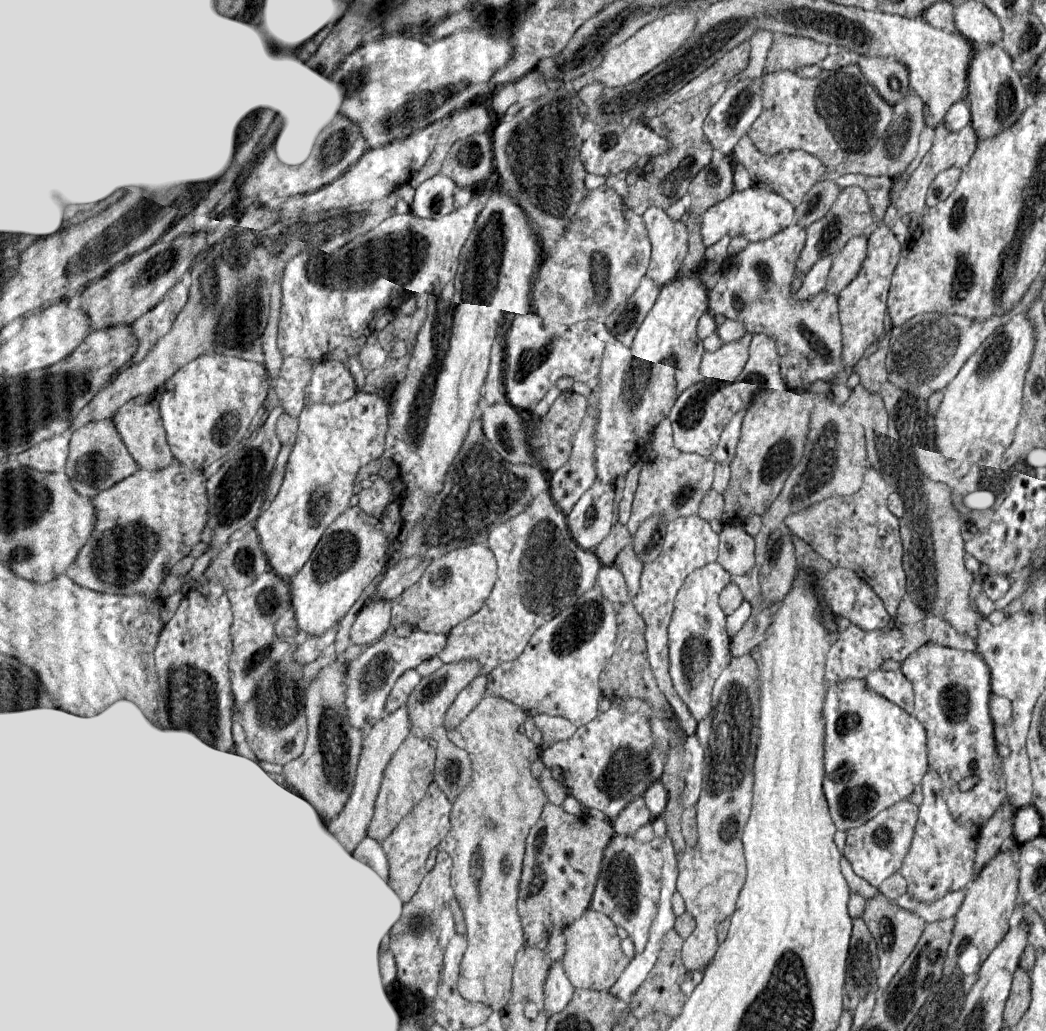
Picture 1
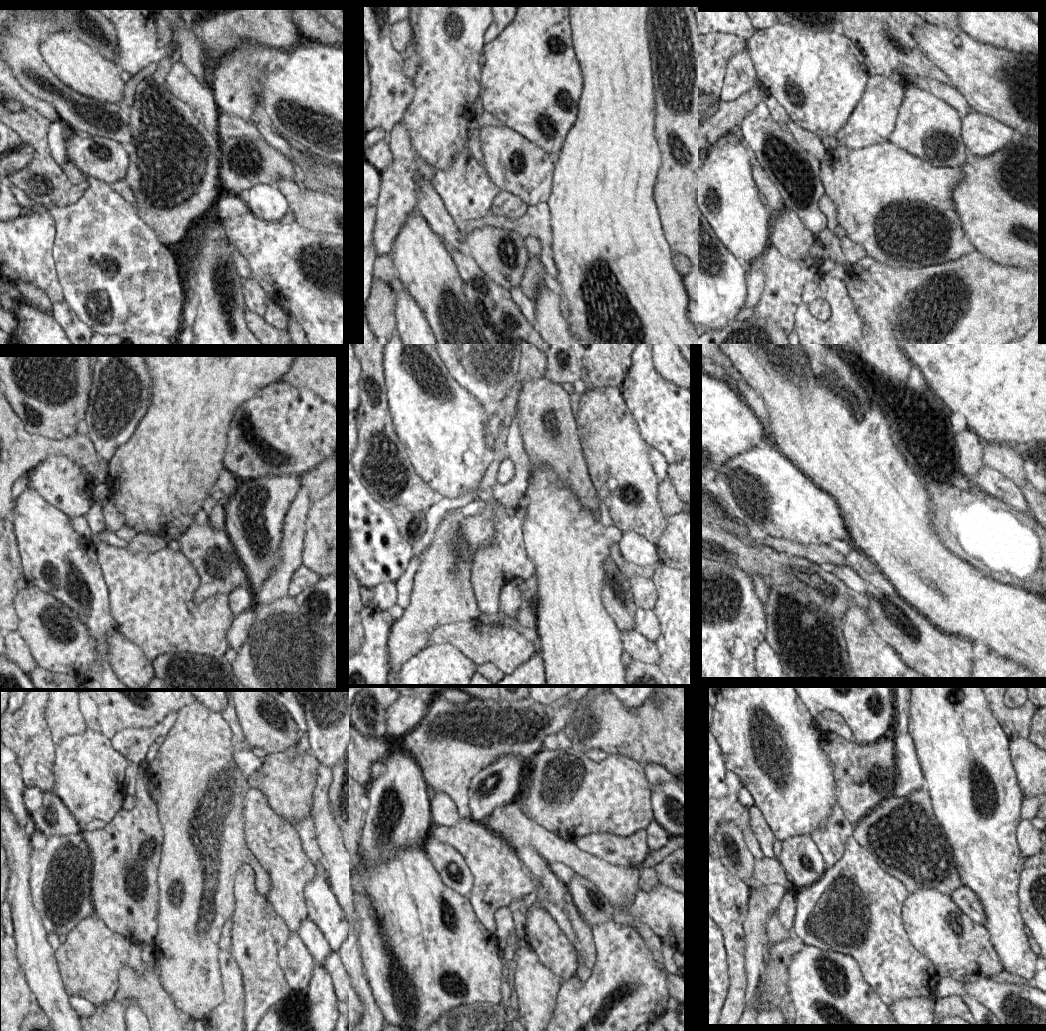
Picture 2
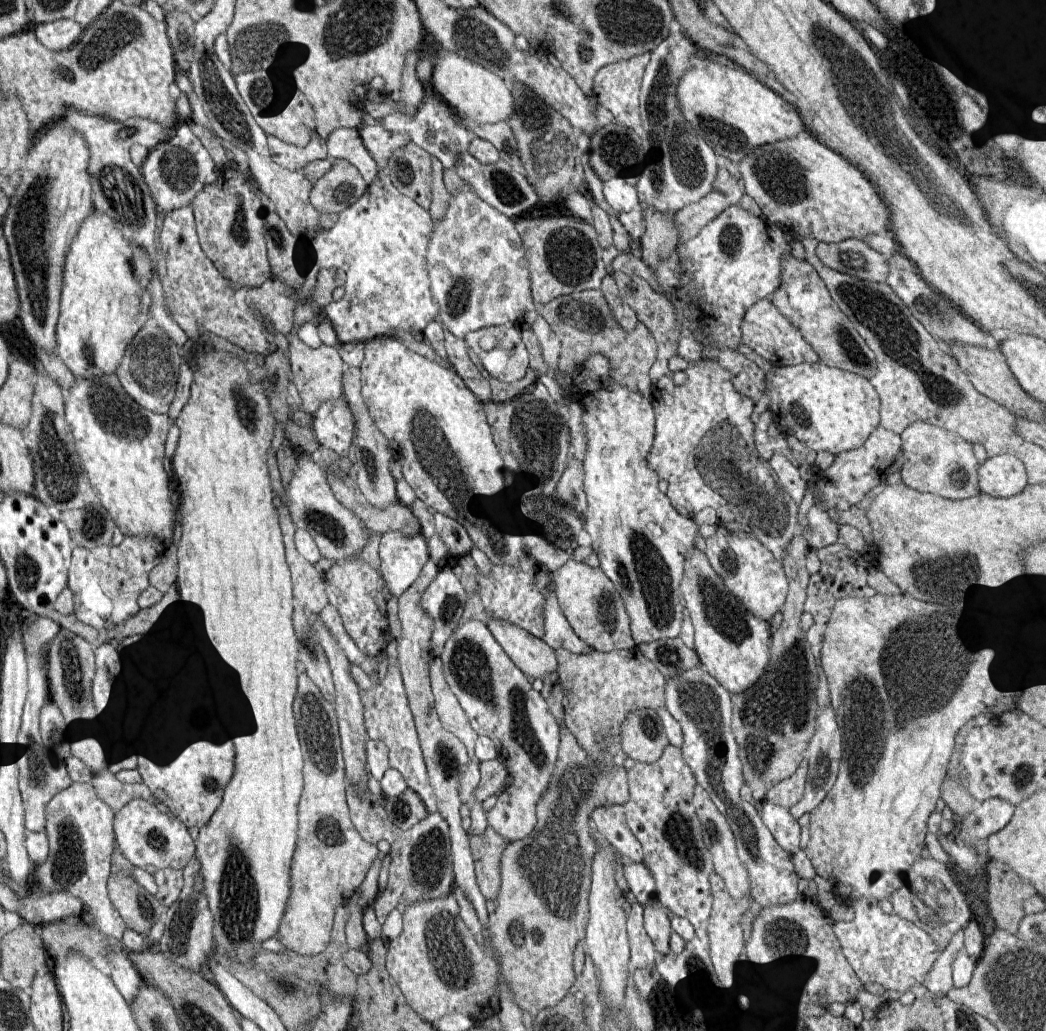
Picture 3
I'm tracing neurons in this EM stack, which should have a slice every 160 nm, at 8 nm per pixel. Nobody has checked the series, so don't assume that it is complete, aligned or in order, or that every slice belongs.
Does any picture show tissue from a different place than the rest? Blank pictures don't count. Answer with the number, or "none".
none

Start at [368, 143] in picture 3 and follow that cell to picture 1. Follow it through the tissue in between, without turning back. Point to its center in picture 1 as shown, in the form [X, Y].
[728, 119]

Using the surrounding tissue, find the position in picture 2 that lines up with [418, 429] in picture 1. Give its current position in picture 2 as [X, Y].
[974, 769]

